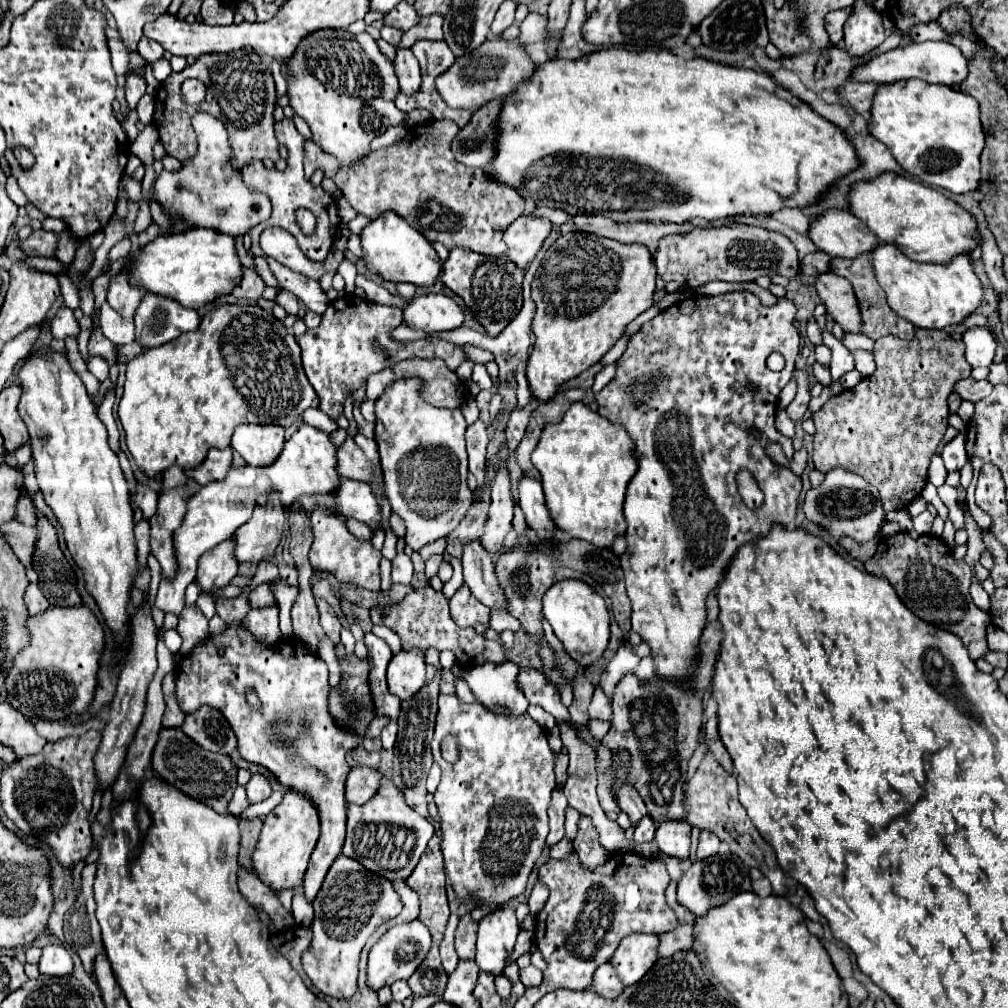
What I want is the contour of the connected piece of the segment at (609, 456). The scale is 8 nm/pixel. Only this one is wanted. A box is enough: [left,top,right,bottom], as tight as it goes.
[532,402,638,548]

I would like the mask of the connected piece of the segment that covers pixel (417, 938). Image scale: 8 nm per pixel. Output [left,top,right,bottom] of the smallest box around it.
[366,920,432,992]

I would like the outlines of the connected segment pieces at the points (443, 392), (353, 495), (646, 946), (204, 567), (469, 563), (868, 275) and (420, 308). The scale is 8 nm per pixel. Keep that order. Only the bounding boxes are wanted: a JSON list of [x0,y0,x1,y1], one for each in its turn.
[[374,358,466,408],[332,478,382,534],[612,934,658,986],[196,538,238,594],[462,542,508,610],[830,256,914,340],[404,294,464,334]]

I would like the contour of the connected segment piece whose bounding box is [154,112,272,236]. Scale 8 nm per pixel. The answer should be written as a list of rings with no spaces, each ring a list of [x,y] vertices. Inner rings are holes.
[[[196,112],[192,118],[192,126],[198,138],[198,152],[182,162],[182,168],[176,172],[166,172],[162,170],[154,182],[154,200],[164,208],[164,212],[172,218],[172,232],[178,232],[178,220],[184,222],[180,224],[182,228],[196,228],[196,226],[204,226],[204,228],[212,228],[218,230],[222,234],[228,236],[244,236],[248,234],[256,224],[268,220],[272,206],[268,196],[264,196],[262,192],[256,192],[254,188],[248,188],[242,180],[240,170],[232,168],[232,146],[228,142],[228,132],[224,128],[224,124],[220,124],[220,120],[216,120],[214,116],[210,116],[208,112]]]

